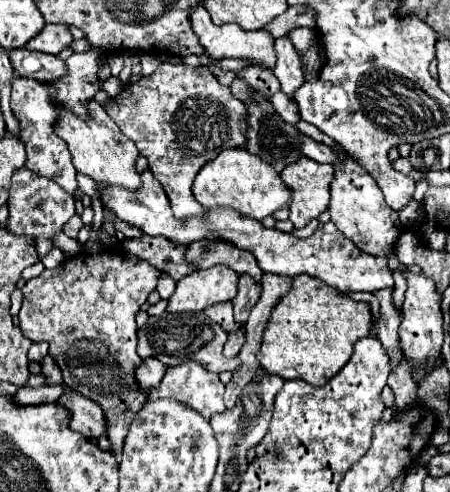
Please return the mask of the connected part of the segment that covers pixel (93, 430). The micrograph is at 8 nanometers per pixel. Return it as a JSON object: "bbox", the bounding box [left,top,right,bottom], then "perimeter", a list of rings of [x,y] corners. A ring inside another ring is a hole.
{"bbox":[58,387,106,439],"perimeter":[[[66,387],[58,399],[58,405],[70,413],[70,429],[82,433],[88,439],[98,439],[106,433],[102,409],[78,391]]]}

